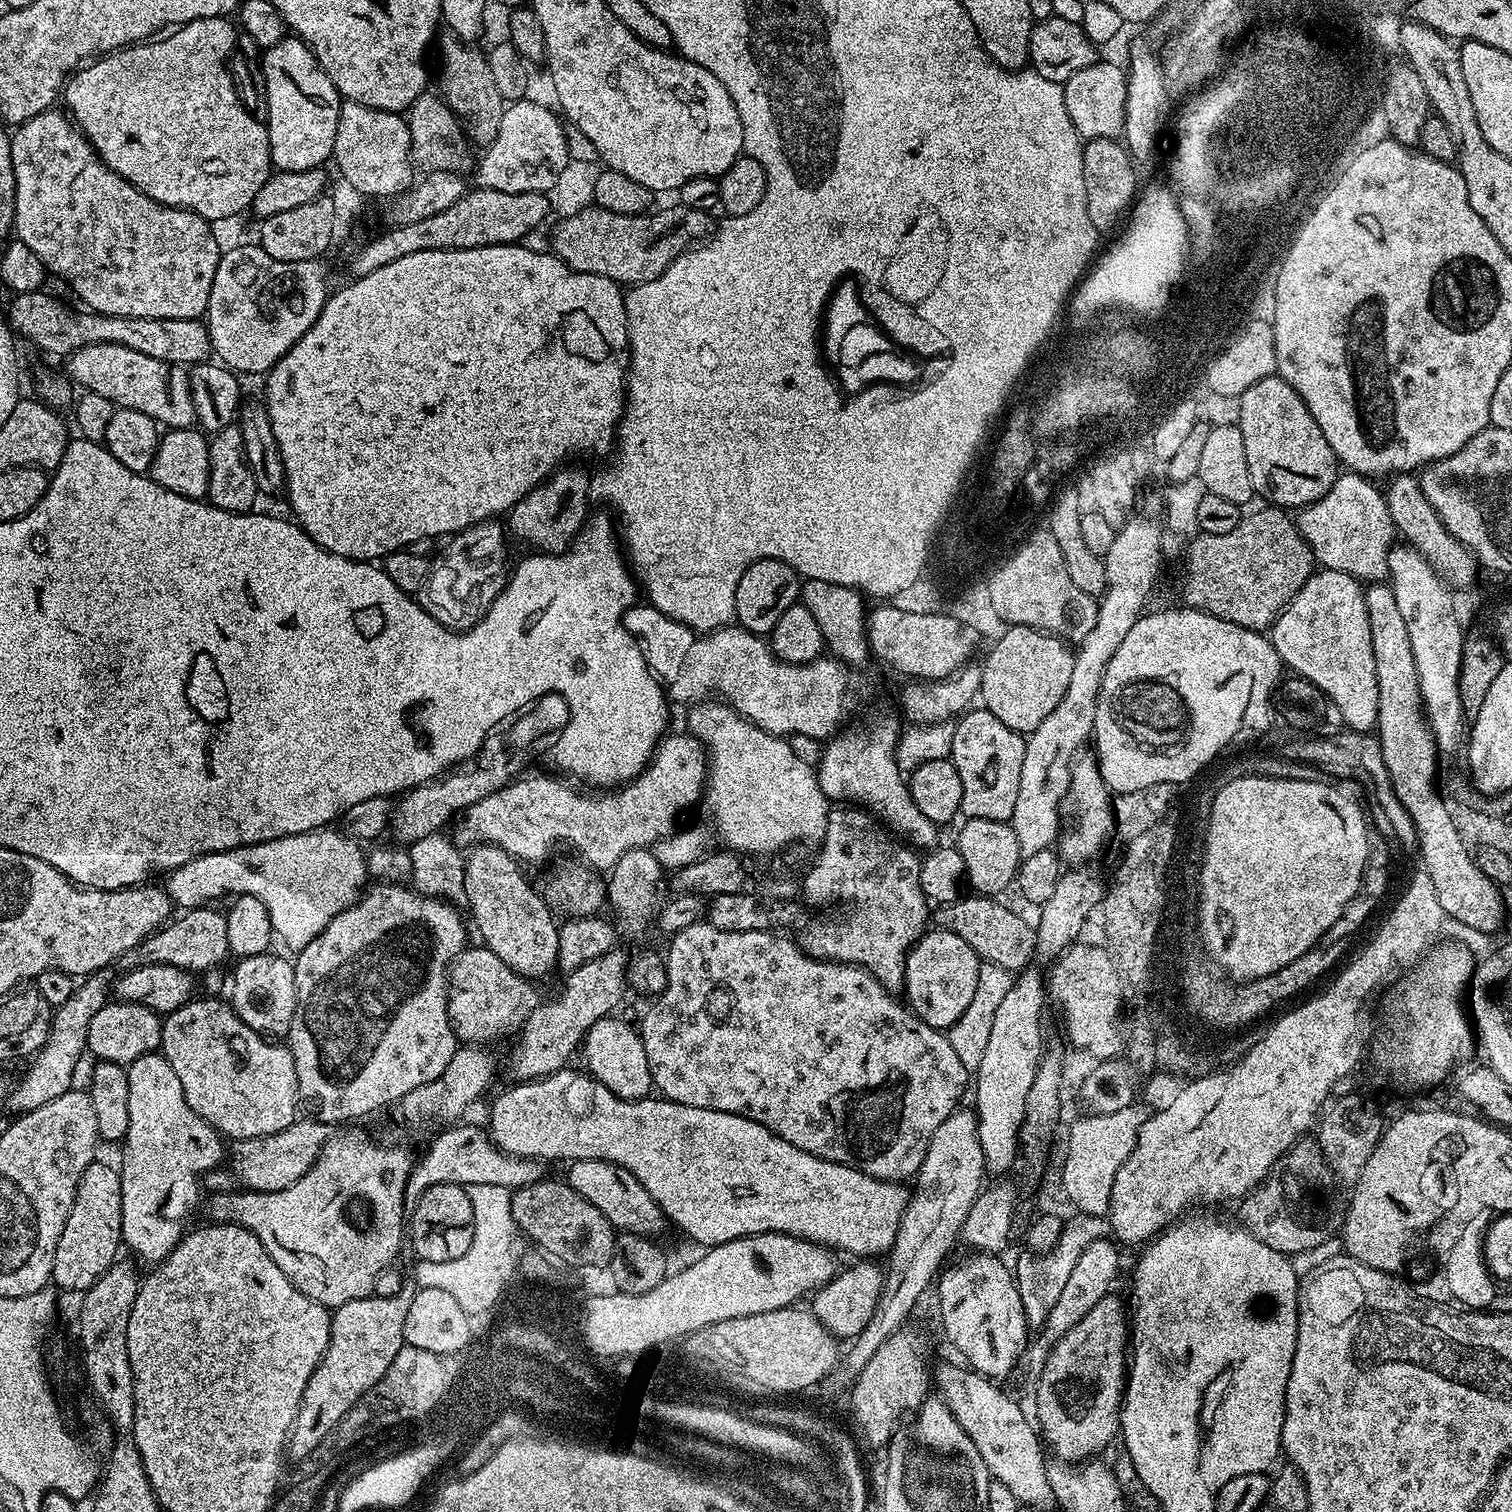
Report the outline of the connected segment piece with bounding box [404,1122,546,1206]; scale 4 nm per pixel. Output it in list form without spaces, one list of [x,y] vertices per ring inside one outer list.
[[[457,1123],[455,1126],[445,1127],[437,1131],[436,1136],[428,1144],[428,1149],[412,1165],[412,1173],[406,1182],[404,1191],[404,1203],[411,1206],[422,1198],[422,1194],[438,1184],[462,1184],[470,1183],[481,1185],[504,1186],[515,1190],[522,1186],[530,1186],[534,1182],[545,1179],[545,1165],[539,1160],[531,1160],[525,1156],[512,1156],[509,1152],[503,1152],[492,1141],[491,1135],[483,1127],[476,1124]]]

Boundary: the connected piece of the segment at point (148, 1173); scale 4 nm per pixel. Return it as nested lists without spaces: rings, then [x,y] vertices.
[[[159,1051],[148,1052],[133,1064],[127,1065],[127,1069],[130,1082],[130,1126],[122,1141],[124,1161],[118,1164],[122,1182],[122,1240],[137,1261],[145,1260],[148,1266],[155,1266],[172,1253],[185,1235],[186,1227],[180,1220],[186,1219],[195,1210],[196,1203],[202,1197],[200,1176],[225,1163],[226,1140],[214,1126],[190,1110],[186,1094],[182,1094],[182,1082],[178,1082],[178,1074],[174,1074],[170,1062],[166,1062]]]

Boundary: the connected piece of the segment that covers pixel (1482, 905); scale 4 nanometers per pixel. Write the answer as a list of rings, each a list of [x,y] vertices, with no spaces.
[[[1372,582],[1365,587],[1366,614],[1370,618],[1370,646],[1374,646],[1376,673],[1378,674],[1378,737],[1382,748],[1383,761],[1389,771],[1390,782],[1398,802],[1410,816],[1416,831],[1416,848],[1420,854],[1419,867],[1430,874],[1430,882],[1438,894],[1445,917],[1449,921],[1461,920],[1468,928],[1476,932],[1496,932],[1504,924],[1504,896],[1501,885],[1496,884],[1482,870],[1478,870],[1473,853],[1461,843],[1449,811],[1444,805],[1444,798],[1438,787],[1438,770],[1436,772],[1436,735],[1424,714],[1424,703],[1418,686],[1418,666],[1414,666],[1414,650],[1410,647],[1410,633],[1406,631],[1406,622],[1398,607],[1398,598],[1394,598],[1391,583]]]

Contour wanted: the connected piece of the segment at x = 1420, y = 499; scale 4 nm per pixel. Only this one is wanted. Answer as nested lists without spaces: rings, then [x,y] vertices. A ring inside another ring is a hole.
[[[1397,473],[1387,484],[1389,486],[1385,487],[1384,495],[1397,533],[1401,537],[1403,535],[1411,547],[1419,550],[1445,583],[1453,587],[1456,585],[1462,588],[1460,590],[1467,589],[1464,587],[1470,585],[1478,570],[1480,571],[1479,563],[1472,552],[1446,530],[1445,524],[1438,518],[1437,511],[1422,493],[1419,479],[1413,473]],[[1458,570],[1461,570],[1462,576]]]

